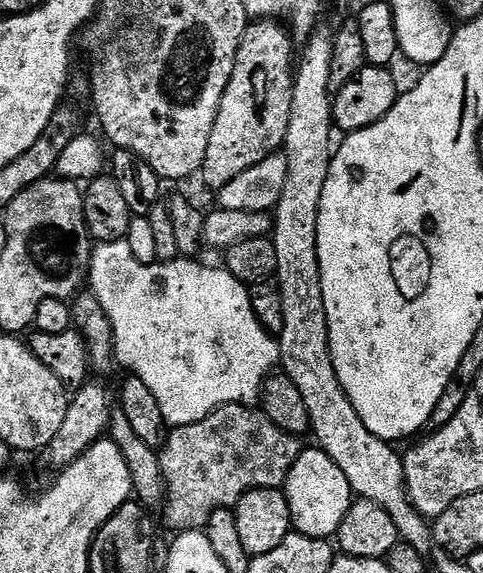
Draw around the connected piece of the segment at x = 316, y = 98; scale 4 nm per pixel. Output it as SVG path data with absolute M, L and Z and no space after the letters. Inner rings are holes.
M319 33L305 43L306 51L301 51L300 61L296 66L294 76L294 91L292 92L292 112L288 120L288 132L284 143L284 157L288 164L288 176L284 184L284 192L280 192L280 200L274 207L272 214L272 241L276 248L277 292L282 297L282 312L284 316L283 332L278 338L280 351L280 366L284 373L296 384L296 388L303 398L304 408L307 409L309 429L316 441L322 445L322 450L338 465L340 473L346 477L345 485L358 498L371 498L388 516L392 516L392 524L396 524L398 537L407 542L416 552L423 556L432 550L432 526L421 512L410 502L410 495L406 493L406 477L402 467L403 455L394 451L395 447L383 440L372 436L368 428L364 428L364 420L352 408L340 380L336 376L336 368L332 364L330 351L330 337L328 336L328 320L324 308L324 292L320 280L320 260L318 259L318 217L320 216L320 192L324 192L324 180L328 180L328 168L332 157L330 146L330 130L332 131L332 91L330 89L329 73L332 72L332 48L334 39L328 33Z

